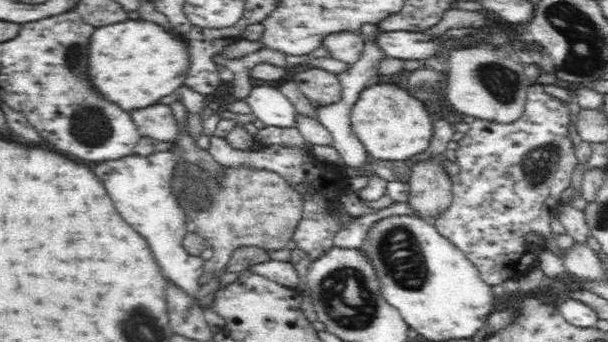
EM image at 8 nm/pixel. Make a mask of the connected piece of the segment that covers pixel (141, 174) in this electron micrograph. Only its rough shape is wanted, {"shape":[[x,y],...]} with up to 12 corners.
{"shape":[[176,149],[96,163],[160,272],[192,296],[204,262],[182,244]]}

